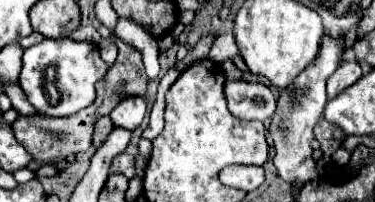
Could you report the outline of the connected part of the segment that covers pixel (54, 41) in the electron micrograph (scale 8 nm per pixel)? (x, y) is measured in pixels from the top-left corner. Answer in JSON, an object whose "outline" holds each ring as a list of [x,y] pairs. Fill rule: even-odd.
{"outline":[[[44,38],[40,44],[24,50],[18,84],[38,114],[70,116],[94,102],[94,84],[102,80],[106,72],[108,64],[100,58],[96,44],[76,42],[72,38]]]}

